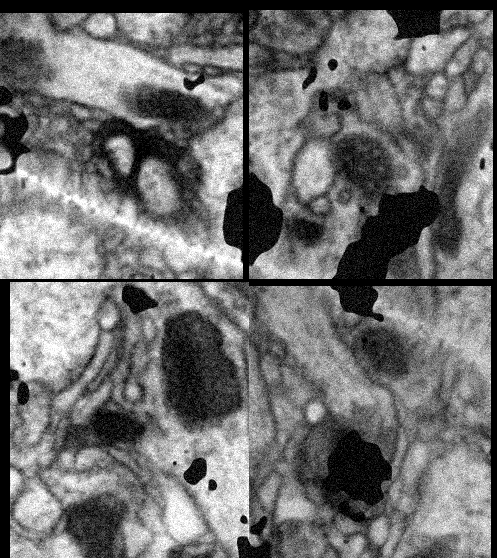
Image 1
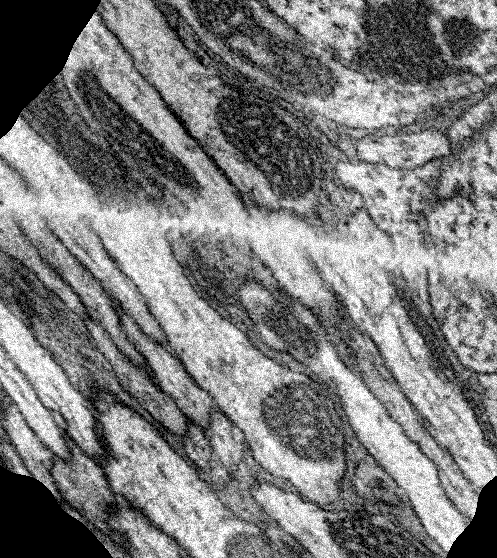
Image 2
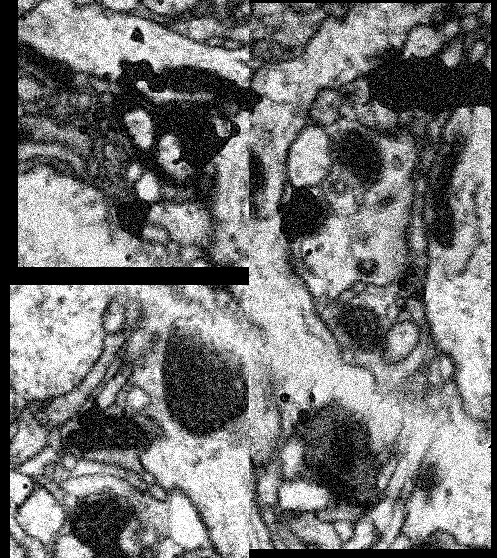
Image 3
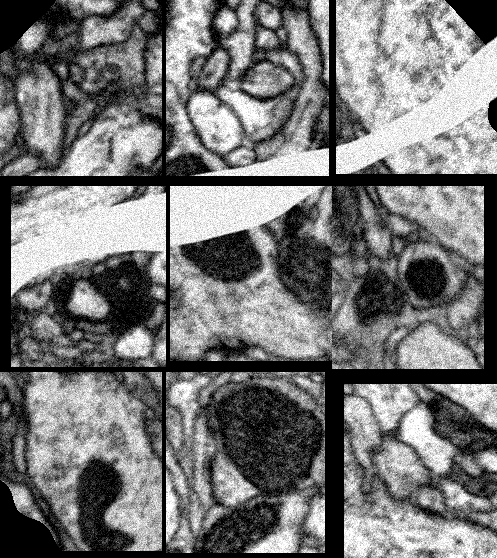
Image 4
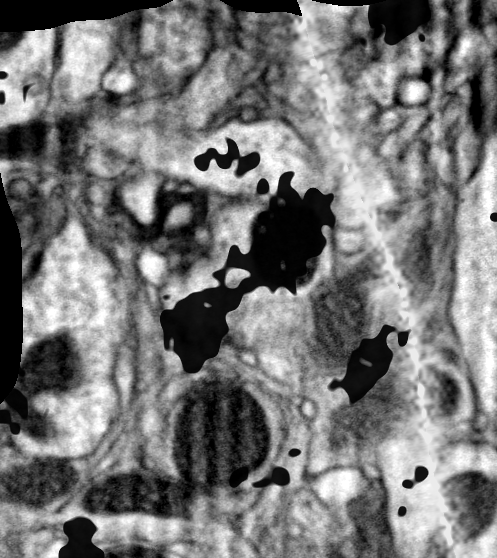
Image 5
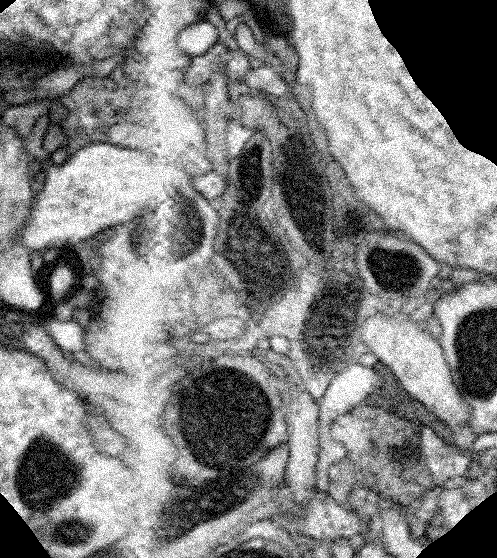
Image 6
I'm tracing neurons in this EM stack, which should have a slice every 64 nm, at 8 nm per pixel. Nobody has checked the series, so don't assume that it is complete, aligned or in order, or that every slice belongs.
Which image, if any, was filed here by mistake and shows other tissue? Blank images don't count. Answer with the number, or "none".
2

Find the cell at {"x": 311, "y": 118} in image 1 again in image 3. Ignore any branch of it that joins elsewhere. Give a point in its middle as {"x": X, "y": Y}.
{"x": 326, "y": 110}

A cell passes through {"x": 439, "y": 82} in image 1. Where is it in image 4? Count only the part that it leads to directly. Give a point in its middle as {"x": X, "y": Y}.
{"x": 270, "y": 16}

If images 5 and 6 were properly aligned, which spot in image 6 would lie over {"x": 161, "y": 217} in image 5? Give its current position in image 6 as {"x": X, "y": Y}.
{"x": 48, "y": 291}

